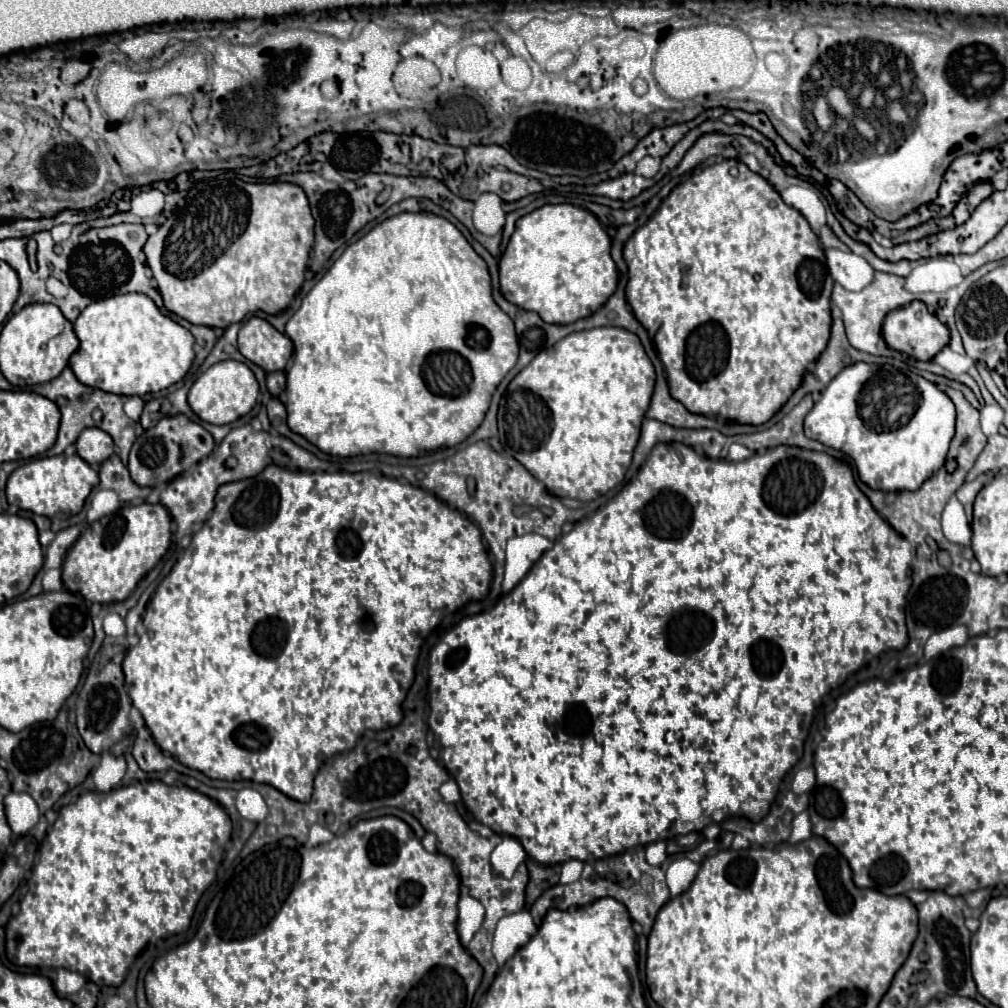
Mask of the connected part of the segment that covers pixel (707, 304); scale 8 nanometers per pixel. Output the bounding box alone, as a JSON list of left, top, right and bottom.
[625,159,833,425]

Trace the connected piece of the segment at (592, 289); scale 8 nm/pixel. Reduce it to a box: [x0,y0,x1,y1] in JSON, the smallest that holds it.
[499,203,619,323]

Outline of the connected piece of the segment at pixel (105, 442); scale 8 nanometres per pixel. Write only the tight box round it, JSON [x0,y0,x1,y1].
[75,427,115,467]

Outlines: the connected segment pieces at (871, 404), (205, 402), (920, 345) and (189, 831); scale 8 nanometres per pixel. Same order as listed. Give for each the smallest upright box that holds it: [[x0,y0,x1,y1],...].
[[805,363,955,493],[189,361,259,425],[883,301,949,361],[5,781,231,985]]

